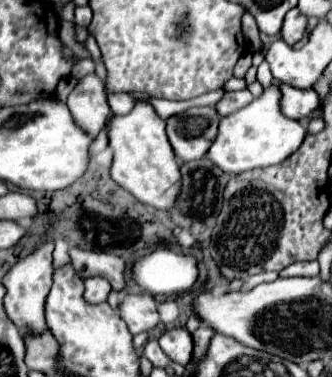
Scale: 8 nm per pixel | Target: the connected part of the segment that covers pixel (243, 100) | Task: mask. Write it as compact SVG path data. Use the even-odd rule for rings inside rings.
M243 89L243 91L231 91L231 93L225 93L223 99L215 105L219 117L227 117L229 113L249 105L253 101L253 95L249 93L249 89Z

